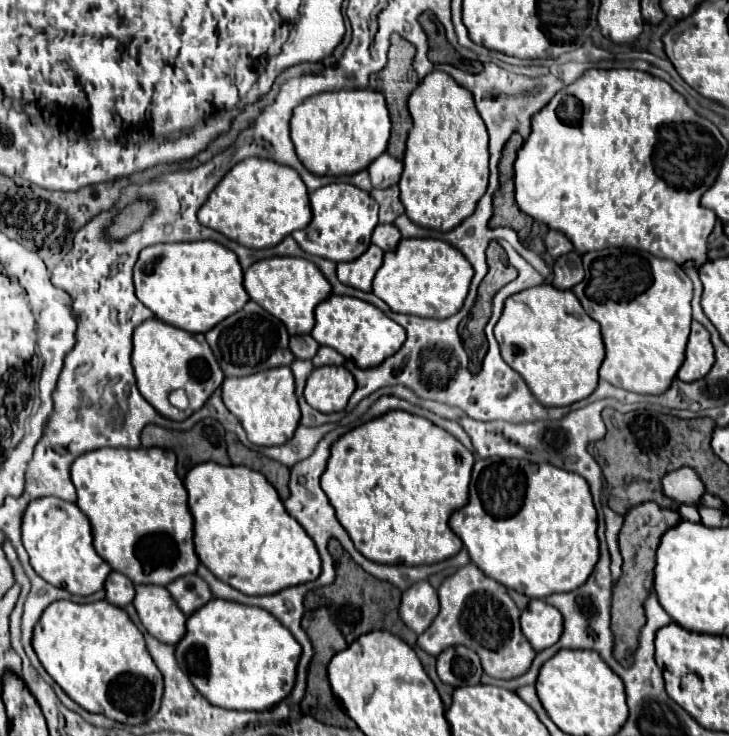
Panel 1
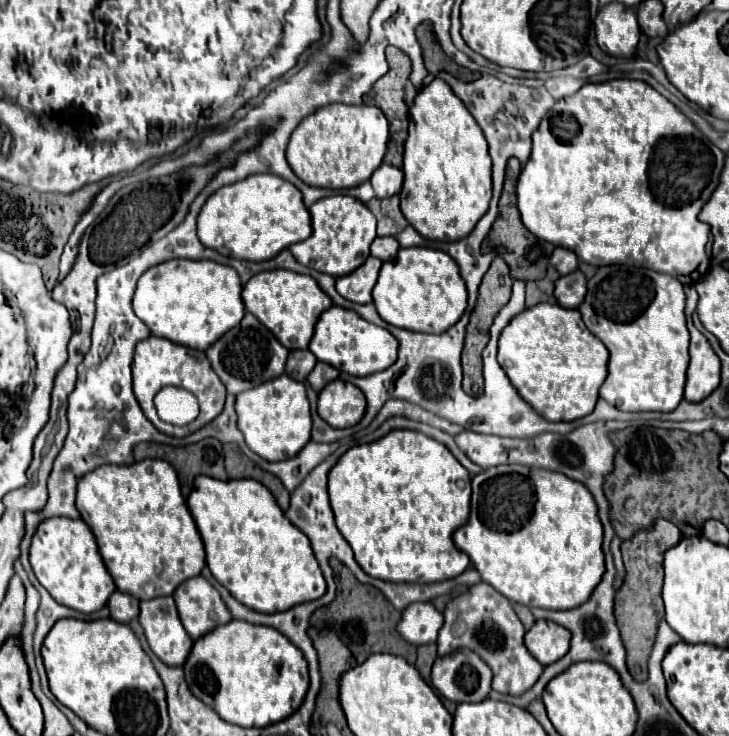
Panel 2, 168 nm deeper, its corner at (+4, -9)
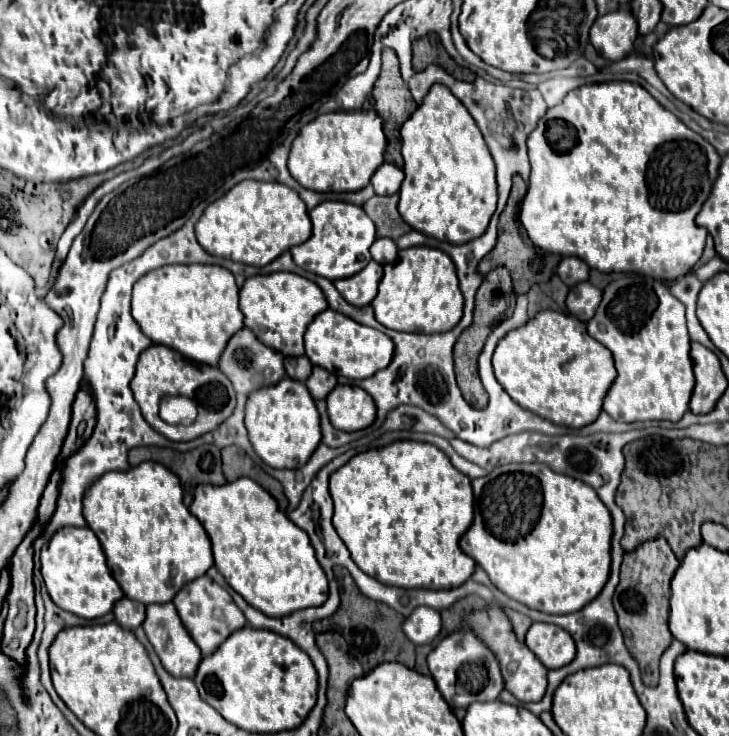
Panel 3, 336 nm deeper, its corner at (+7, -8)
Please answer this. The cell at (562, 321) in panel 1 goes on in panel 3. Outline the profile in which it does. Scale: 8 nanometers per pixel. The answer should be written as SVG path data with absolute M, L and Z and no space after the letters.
M552 310L538 312L536 318L532 318L528 324L506 334L506 338L502 338L494 350L492 366L494 366L494 376L498 378L502 388L522 408L558 426L568 426L568 428L584 428L598 418L598 414L602 412L602 402L616 378L616 368L610 350L600 342L596 342L594 338L590 338L590 334L586 332L586 324L574 316Z

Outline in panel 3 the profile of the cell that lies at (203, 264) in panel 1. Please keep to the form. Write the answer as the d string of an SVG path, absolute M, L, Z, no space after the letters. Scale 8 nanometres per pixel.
M172 264L144 274L134 284L132 316L154 344L164 344L184 354L184 358L208 366L218 366L224 346L242 328L242 312L238 308L238 286L234 282L232 272L220 266L206 264Z

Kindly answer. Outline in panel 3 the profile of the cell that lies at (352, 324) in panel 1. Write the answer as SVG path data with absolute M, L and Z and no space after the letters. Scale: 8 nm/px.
M330 308L318 314L310 322L304 334L304 346L306 346L306 356L314 366L320 366L330 374L346 376L350 380L370 378L372 374L384 370L394 356L394 344L386 334L374 328L368 328L364 324L358 324L352 318L340 312L334 312Z

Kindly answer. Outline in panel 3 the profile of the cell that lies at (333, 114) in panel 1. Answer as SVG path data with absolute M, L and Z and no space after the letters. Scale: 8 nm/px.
M374 110L330 112L306 124L292 142L288 170L300 186L316 192L356 192L368 186L372 174L384 162L386 136L382 132L382 118Z

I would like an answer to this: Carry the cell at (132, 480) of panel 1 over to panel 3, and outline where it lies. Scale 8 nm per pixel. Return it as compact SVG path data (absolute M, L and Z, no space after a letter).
M142 462L128 472L100 476L84 498L84 518L98 536L108 566L130 600L142 604L170 602L184 584L204 576L214 564L202 524L182 502L176 474L158 462Z

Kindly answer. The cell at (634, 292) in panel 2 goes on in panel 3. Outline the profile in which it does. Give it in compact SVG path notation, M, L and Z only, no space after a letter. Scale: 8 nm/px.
M626 274L610 282L596 318L588 322L588 334L612 352L618 370L604 412L618 422L678 422L688 412L694 374L684 306L662 282L642 274Z

